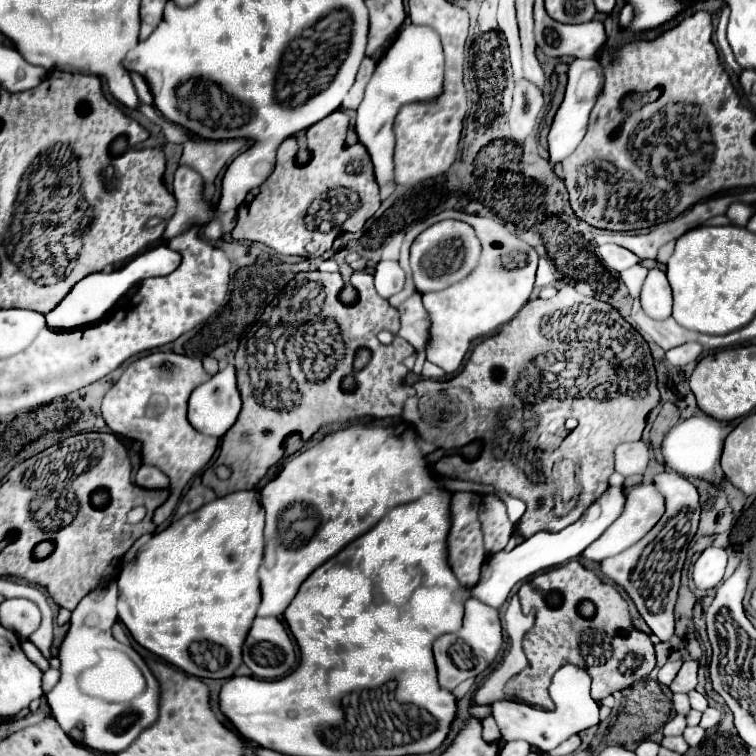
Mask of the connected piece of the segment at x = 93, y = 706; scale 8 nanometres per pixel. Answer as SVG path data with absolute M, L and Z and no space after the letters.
M123 647L123 649L137 663L137 667L143 671L143 677L147 679L145 691L139 697L135 697L131 703L117 705L117 703L107 703L107 701L93 699L93 697L79 693L75 687L75 677L79 673L73 673L71 677L61 677L59 683L53 687L53 691L47 695L51 713L65 733L69 733L73 727L79 727L83 731L87 747L105 751L111 755L117 755L123 749L127 749L129 743L133 743L141 735L141 731L151 727L151 723L155 723L155 719L159 717L159 681L153 677L153 673L145 665L145 661L133 649L129 649L129 647Z

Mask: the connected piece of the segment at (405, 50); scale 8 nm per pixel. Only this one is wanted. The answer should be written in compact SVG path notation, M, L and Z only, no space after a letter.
M415 23L405 25L391 43L391 47L377 61L375 71L365 87L365 97L357 107L355 131L359 135L359 143L363 143L371 155L379 185L393 181L395 137L391 127L399 107L411 101L433 99L441 93L441 87L443 87L443 49L437 31Z

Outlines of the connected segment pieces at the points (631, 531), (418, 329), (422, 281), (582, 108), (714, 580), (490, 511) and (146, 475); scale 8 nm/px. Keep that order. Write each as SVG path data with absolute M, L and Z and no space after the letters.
M641 483L641 485L635 485L635 487L629 491L629 495L627 495L625 509L623 509L621 517L615 519L615 523L611 523L611 525L607 527L607 531L605 531L597 541L593 541L581 555L583 555L585 559L591 559L591 561L597 561L597 563L599 563L599 561L605 559L605 557L613 557L613 555L621 553L623 549L627 549L627 547L631 547L633 543L637 543L637 541L661 519L663 511L665 511L663 497L661 497L661 493L659 493L653 485L643 485L643 483Z
M415 293L407 301L399 305L401 313L401 331L399 335L407 339L417 351L425 349L425 343L429 339L429 317L423 309L421 295Z
M445 219L431 225L411 245L409 261L411 261L411 271L417 291L423 295L423 293L447 289L451 283L465 279L477 267L479 257L481 257L481 241L469 223Z
M575 59L569 65L567 71L567 89L565 89L565 99L559 105L555 117L553 117L553 125L549 129L547 141L549 141L549 155L551 155L551 163L559 163L565 157L569 157L577 145L581 143L585 131L587 131L587 119L589 119L589 111L595 105L597 95L601 93L603 87L603 71L601 65L597 61L587 61L587 59Z
M709 547L701 553L693 567L693 581L697 589L713 589L721 583L727 567L727 553L719 547Z
M485 495L481 511L479 511L479 521L483 527L483 535L485 535L487 555L501 551L513 533L513 525L507 517L505 503L497 499L495 495Z
M142 464L136 474L135 483L147 489L163 489L169 486L169 479L158 468Z

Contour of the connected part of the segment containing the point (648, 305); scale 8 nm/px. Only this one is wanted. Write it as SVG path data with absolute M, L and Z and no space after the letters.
M661 269L649 271L641 291L641 307L651 319L671 317L671 287L667 283L665 271Z

